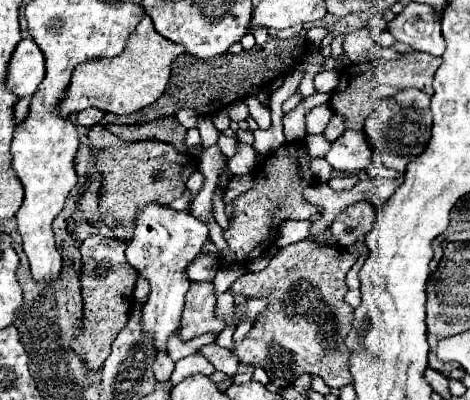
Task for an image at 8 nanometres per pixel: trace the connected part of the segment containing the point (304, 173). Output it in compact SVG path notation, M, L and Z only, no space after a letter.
M286 142L280 146L266 160L266 176L254 174L254 188L232 202L234 218L230 222L230 228L224 232L224 238L230 250L236 254L234 262L246 264L268 252L274 246L278 226L284 220L308 220L312 214L320 212L320 208L304 200L304 188L308 188L308 184L314 184L310 154L304 148L304 142Z

